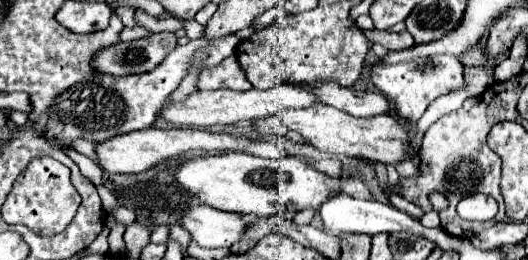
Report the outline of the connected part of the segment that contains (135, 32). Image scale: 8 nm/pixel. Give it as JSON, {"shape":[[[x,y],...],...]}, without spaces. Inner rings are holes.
{"shape":[[[125,27],[123,31],[121,31],[121,39],[123,41],[135,41],[135,39],[145,39],[145,37],[149,37],[149,35],[153,35],[149,29],[145,29],[145,27]]]}

